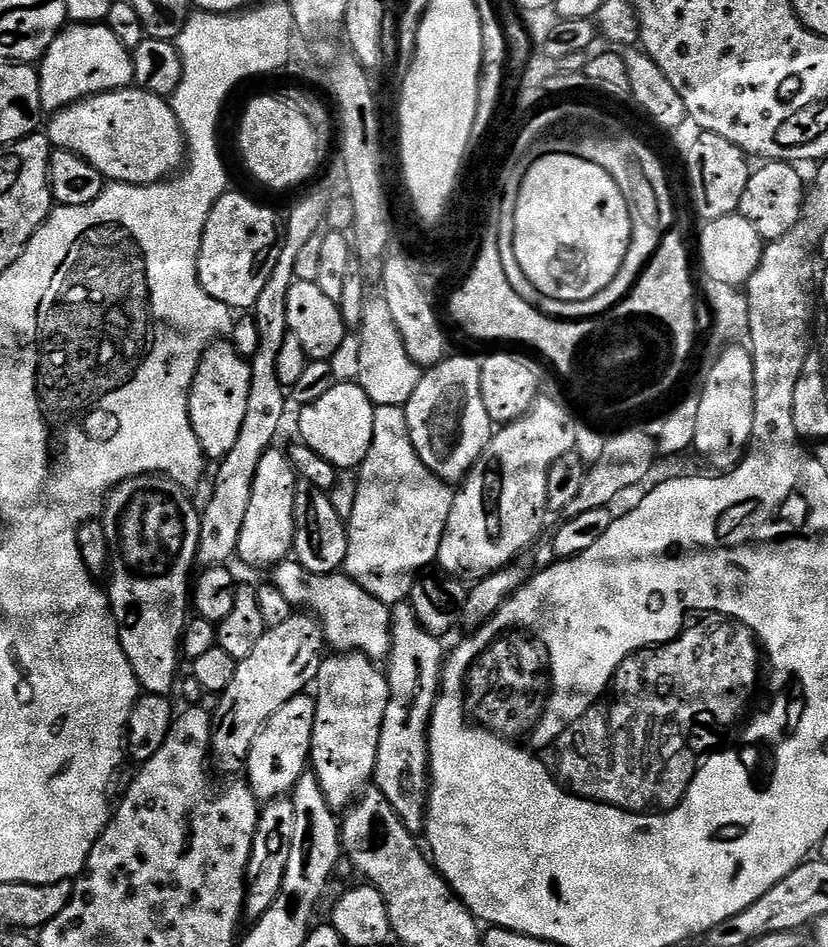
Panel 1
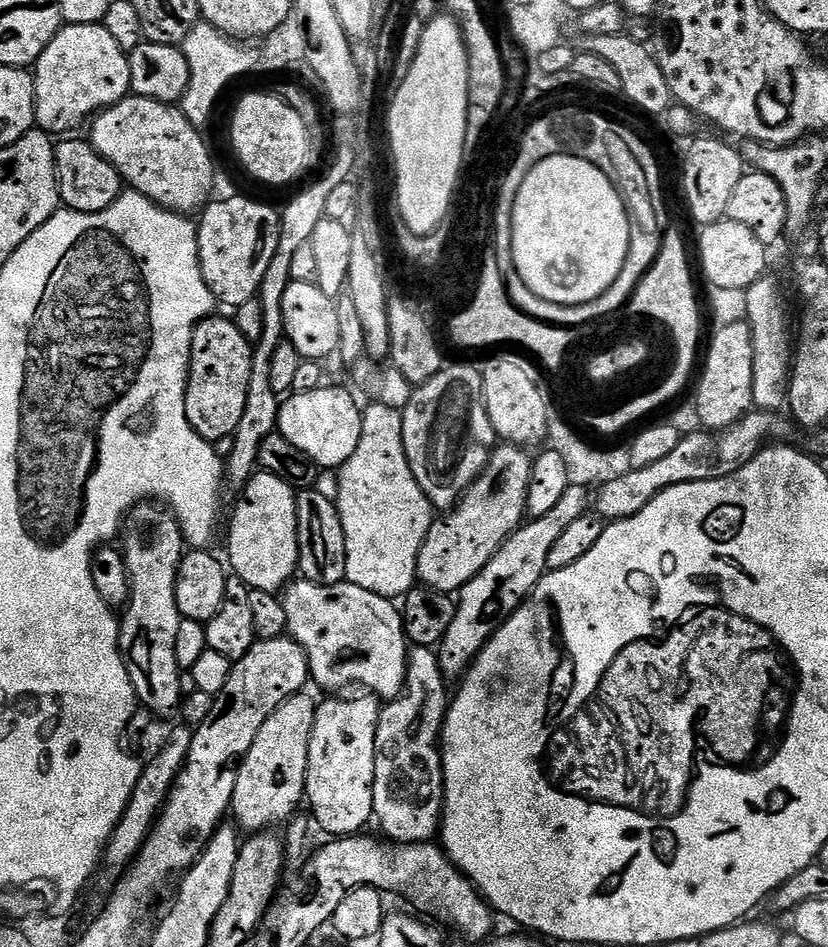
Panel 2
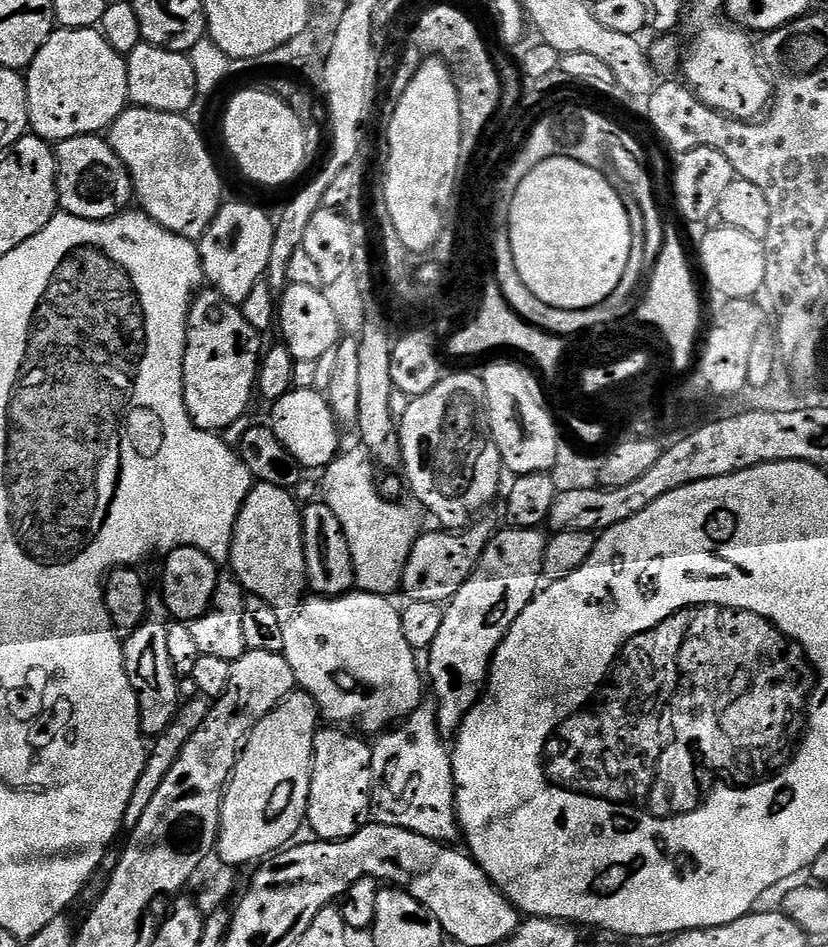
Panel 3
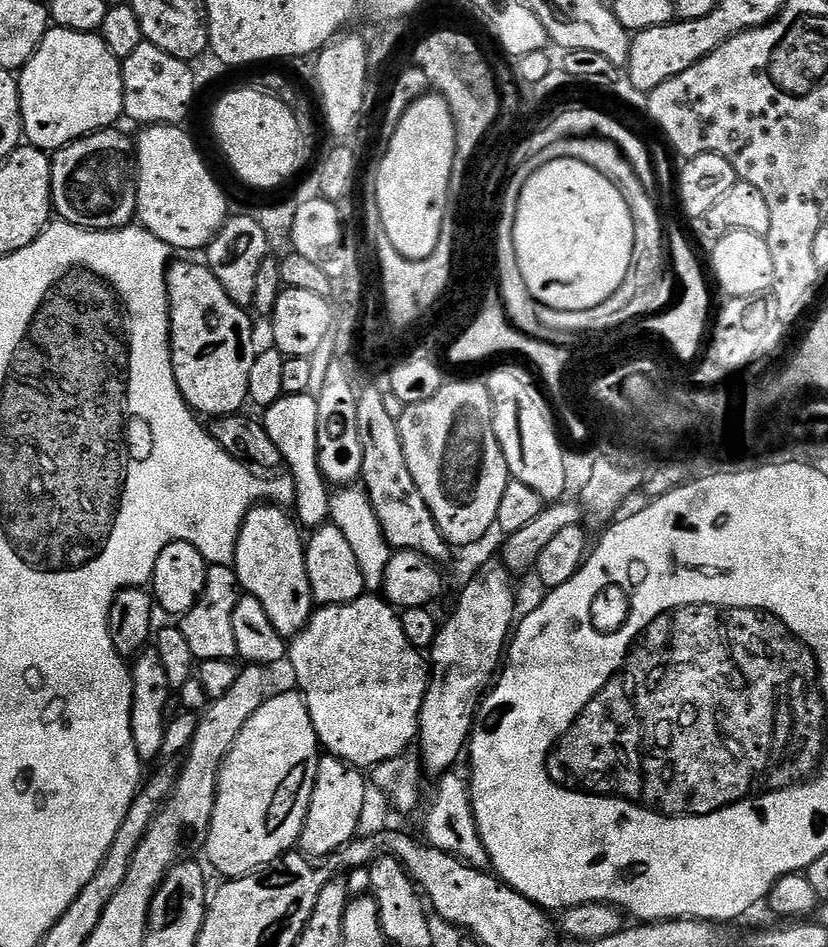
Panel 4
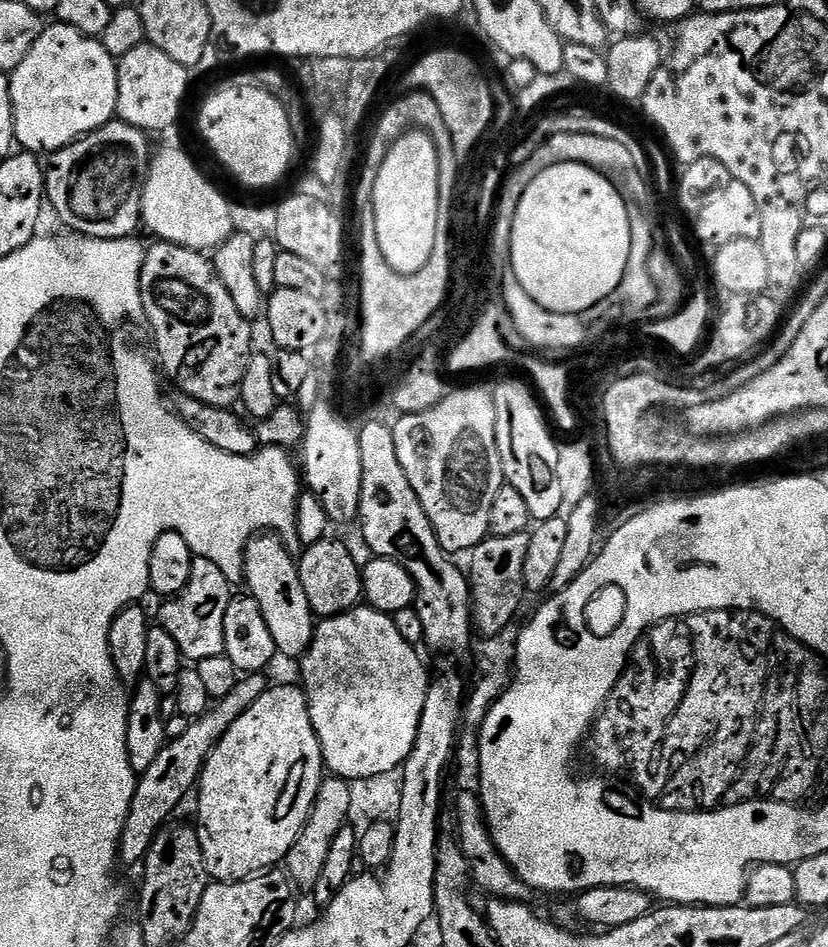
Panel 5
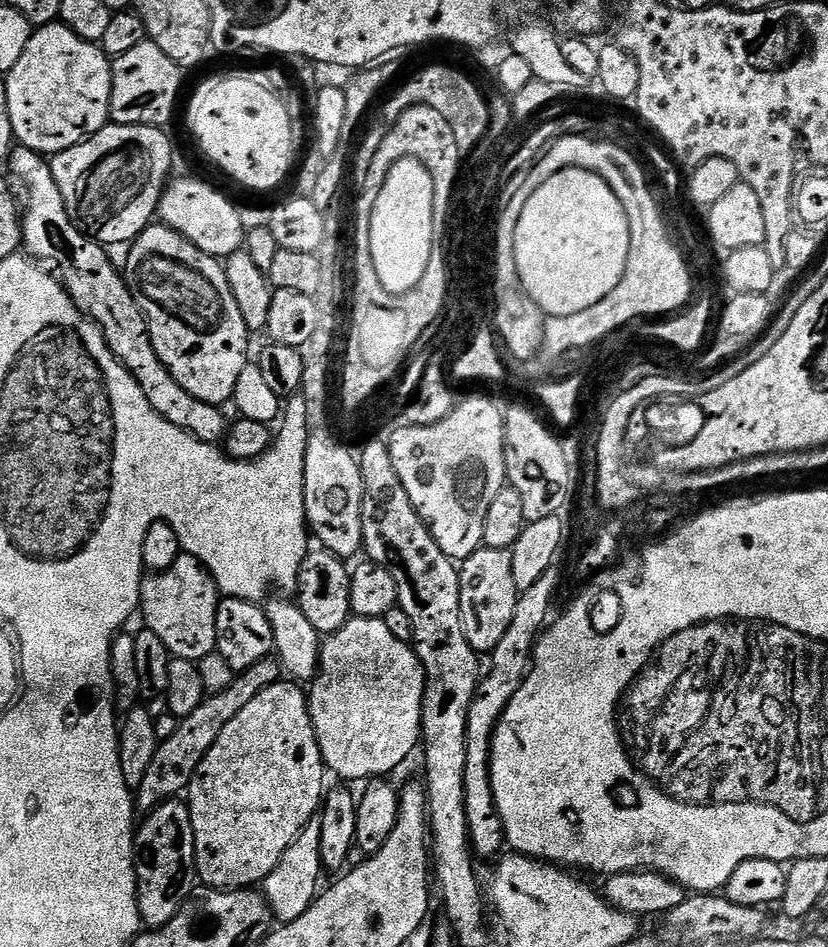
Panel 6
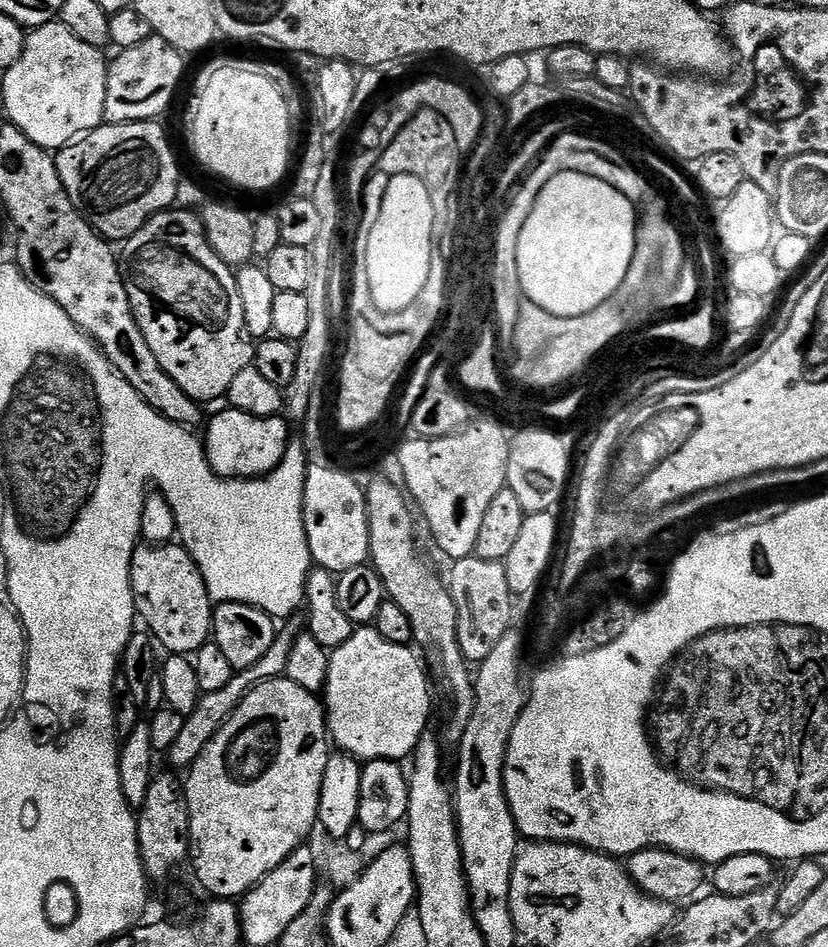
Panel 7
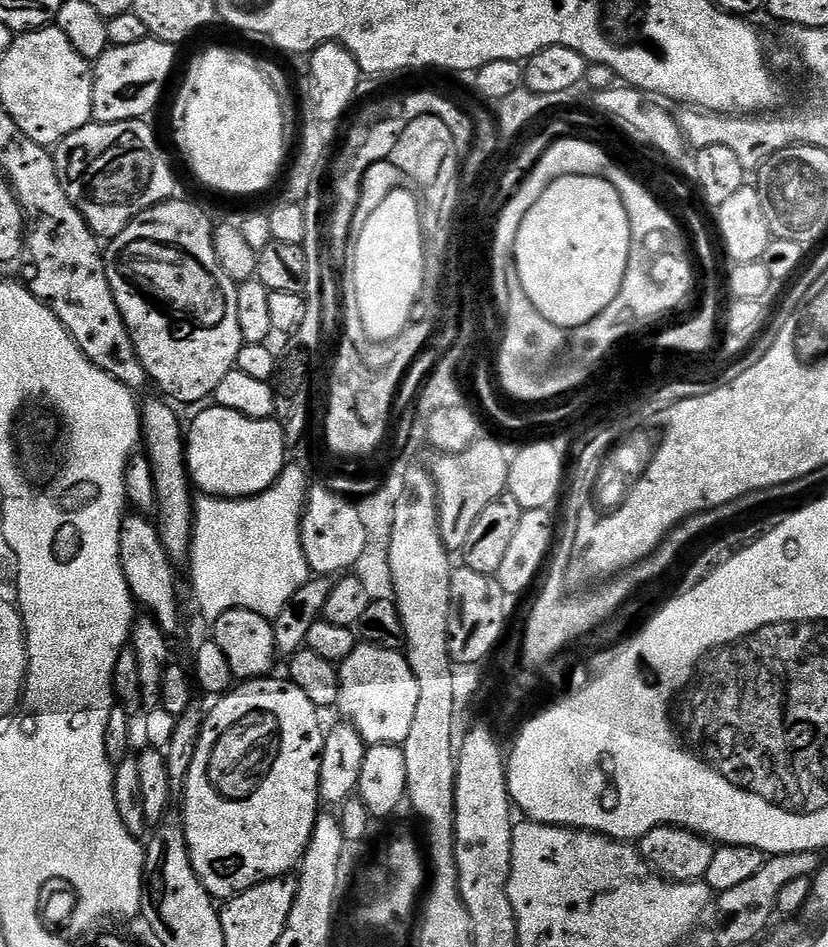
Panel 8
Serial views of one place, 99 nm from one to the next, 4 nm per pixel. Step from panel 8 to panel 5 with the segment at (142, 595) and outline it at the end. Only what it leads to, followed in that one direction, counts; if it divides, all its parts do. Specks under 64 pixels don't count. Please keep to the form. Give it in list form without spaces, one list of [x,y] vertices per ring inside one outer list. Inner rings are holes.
[[[193,555],[192,565],[190,566],[190,580],[186,582],[186,586],[177,596],[167,597],[161,603],[164,605],[160,608],[160,620],[158,620],[159,627],[164,628],[166,634],[170,634],[170,638],[174,638],[174,642],[178,642],[178,650],[185,661],[195,662],[202,658],[224,655],[226,606],[230,606],[233,595],[234,585],[226,578],[226,574],[222,574],[222,570],[218,570],[218,566],[214,562],[210,562],[210,558]]]

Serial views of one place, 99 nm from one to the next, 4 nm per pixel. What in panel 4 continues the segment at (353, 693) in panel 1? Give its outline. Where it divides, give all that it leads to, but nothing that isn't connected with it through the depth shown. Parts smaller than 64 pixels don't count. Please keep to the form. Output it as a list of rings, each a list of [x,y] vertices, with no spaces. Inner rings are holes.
[[[321,755],[306,822],[298,841],[299,851],[309,858],[327,858],[335,856],[340,849],[357,839],[362,804],[369,787],[369,781],[361,769],[352,767],[336,756]]]

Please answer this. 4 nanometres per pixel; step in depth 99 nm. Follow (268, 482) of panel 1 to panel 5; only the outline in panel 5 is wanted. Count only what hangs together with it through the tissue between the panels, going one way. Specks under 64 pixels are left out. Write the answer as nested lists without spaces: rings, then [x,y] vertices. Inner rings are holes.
[[[261,534],[252,537],[244,551],[244,578],[248,584],[247,595],[252,596],[262,609],[262,618],[266,618],[266,626],[274,637],[277,653],[283,656],[303,657],[312,645],[312,635],[316,633],[317,621],[310,610],[310,601],[306,598],[306,590],[302,590],[300,565],[297,557],[291,556],[289,545],[276,534]]]

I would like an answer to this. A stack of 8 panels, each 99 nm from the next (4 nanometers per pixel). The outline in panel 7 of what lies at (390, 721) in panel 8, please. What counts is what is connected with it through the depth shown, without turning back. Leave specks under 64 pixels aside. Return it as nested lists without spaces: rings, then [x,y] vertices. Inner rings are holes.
[[[360,626],[355,629],[350,642],[331,649],[328,657],[328,683],[322,693],[322,703],[328,718],[328,735],[331,743],[341,752],[356,757],[361,762],[395,760],[411,757],[416,744],[426,734],[428,718],[432,712],[432,692],[428,689],[428,676],[418,657],[407,644],[386,642],[375,627]]]

